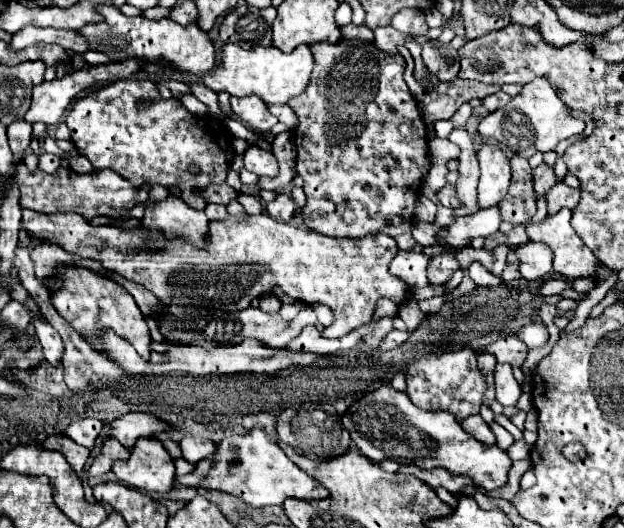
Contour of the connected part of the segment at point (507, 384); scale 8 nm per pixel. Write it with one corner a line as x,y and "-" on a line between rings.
498,363
496,371
494,371
494,381
496,381
496,399
504,405
504,407
512,407
516,405
516,401
520,399
522,391
518,381
512,375
512,367
508,363

